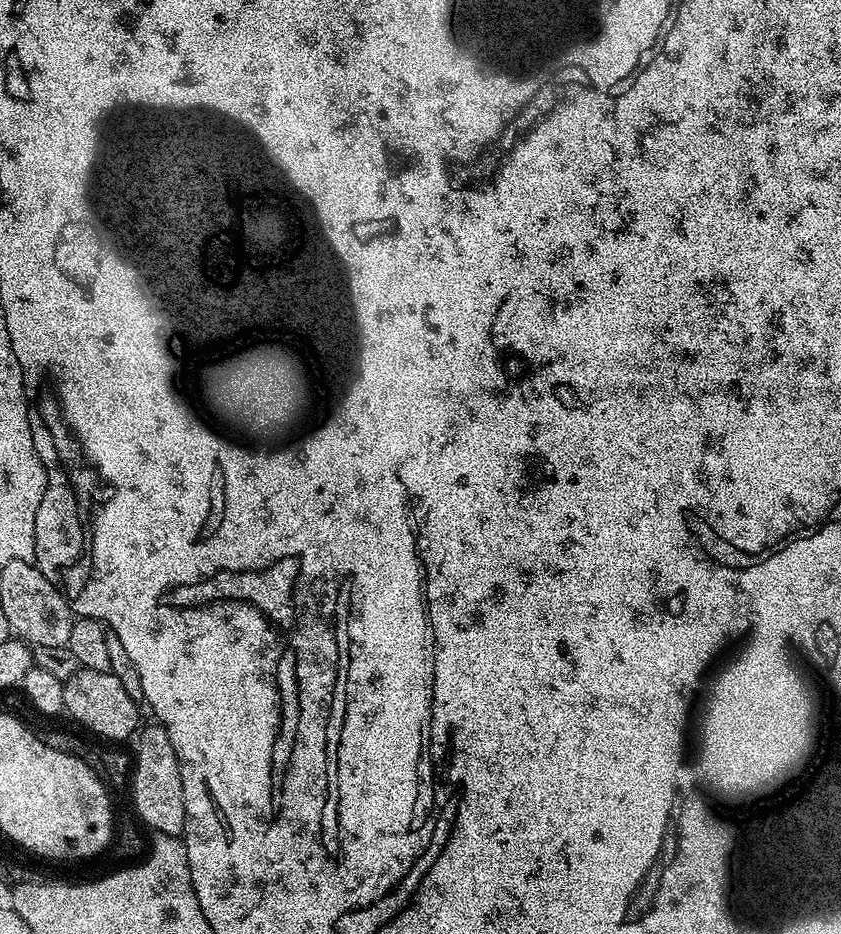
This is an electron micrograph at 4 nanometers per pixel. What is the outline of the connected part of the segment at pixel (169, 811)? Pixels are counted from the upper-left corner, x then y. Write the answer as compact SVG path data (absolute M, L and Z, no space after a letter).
M156 722L146 728L139 733L141 736L136 744L136 760L134 756L134 767L130 772L132 804L136 807L141 822L149 824L153 833L161 832L167 836L179 837L186 822L180 763L174 754L167 728Z

